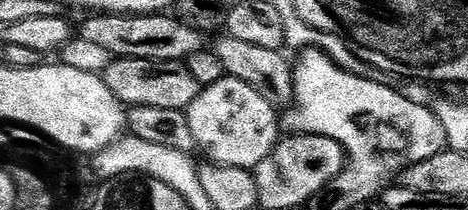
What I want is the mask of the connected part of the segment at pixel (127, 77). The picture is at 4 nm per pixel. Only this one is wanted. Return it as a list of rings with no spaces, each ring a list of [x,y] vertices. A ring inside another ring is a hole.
[[[118,57],[110,60],[104,74],[111,95],[120,99],[126,107],[157,107],[188,110],[189,104],[201,93],[202,86],[195,83],[185,61],[148,61],[134,57]]]

